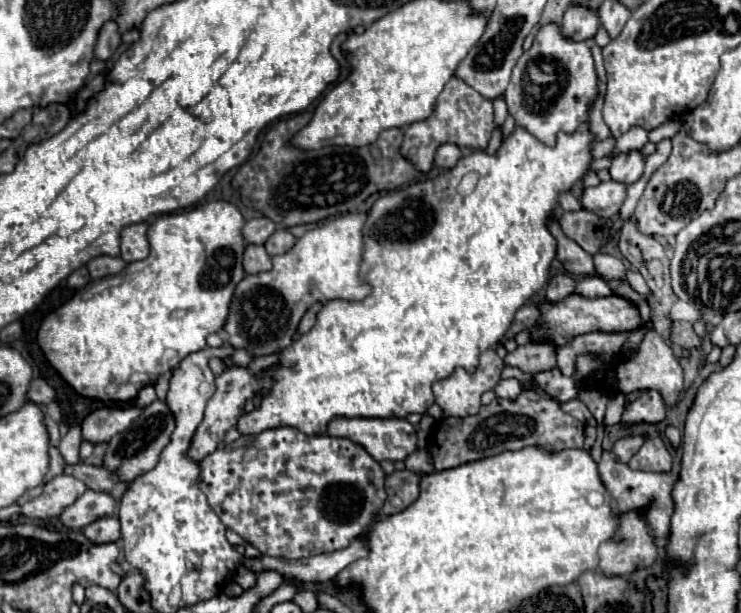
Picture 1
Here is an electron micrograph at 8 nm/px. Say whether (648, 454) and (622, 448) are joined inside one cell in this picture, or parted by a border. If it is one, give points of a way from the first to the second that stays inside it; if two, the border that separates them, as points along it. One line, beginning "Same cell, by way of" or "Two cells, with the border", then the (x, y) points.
Two cells, with the border (627, 463), (646, 443), (647, 438)

